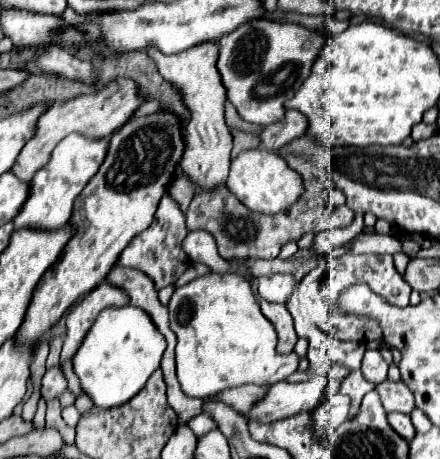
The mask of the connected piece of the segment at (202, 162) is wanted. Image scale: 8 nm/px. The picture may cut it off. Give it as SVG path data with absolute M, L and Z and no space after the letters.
M198 44L188 48L186 52L164 56L162 52L148 50L148 56L156 62L162 78L180 88L184 96L184 104L192 112L192 118L186 126L186 152L180 162L184 176L198 190L214 190L220 184L226 184L228 168L230 168L230 150L232 150L232 134L224 120L224 102L226 88L220 80L220 72L216 68L218 60L218 44Z

